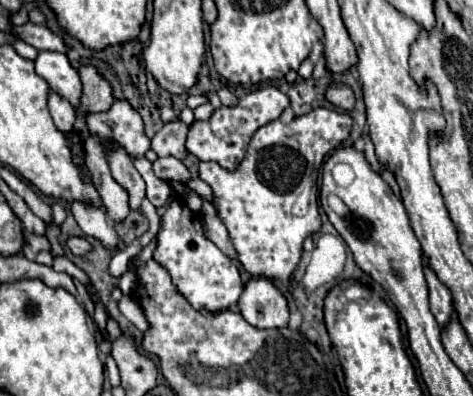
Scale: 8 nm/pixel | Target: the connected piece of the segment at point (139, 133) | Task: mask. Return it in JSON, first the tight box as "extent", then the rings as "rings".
{"extent":[85,100,151,158],"rings":[[[119,100],[109,112],[99,112],[93,116],[87,114],[85,120],[89,132],[97,134],[107,154],[119,146],[129,154],[129,158],[143,158],[151,148],[151,142],[143,132],[143,120],[127,100]]]}

